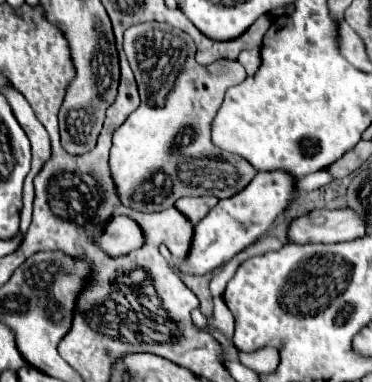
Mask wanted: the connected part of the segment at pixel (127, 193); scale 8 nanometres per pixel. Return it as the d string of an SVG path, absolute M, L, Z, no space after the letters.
M134 25L126 31L126 55L128 61L132 61L142 105L113 134L109 167L118 185L122 205L140 211L162 211L186 195L214 195L226 199L240 193L254 179L258 169L244 157L218 149L210 141L210 125L224 101L226 89L242 83L246 79L246 69L230 59L218 59L206 67L198 65L194 59L196 45L188 33L182 33L180 29L150 29L150 25Z

